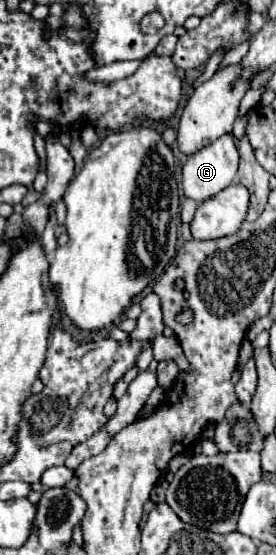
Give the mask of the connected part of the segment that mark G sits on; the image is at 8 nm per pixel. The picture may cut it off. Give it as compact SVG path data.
M225 134L213 144L201 148L187 158L183 166L183 192L195 202L203 202L223 188L227 188L237 174L239 154L235 148L235 138Z

